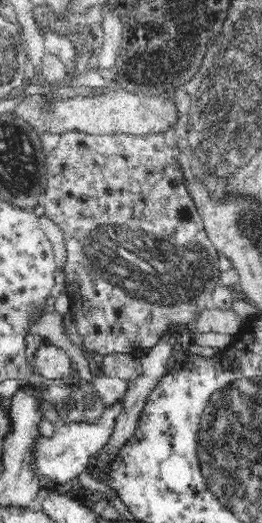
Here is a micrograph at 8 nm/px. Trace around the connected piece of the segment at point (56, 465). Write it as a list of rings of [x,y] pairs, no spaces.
[[[121,404],[105,408],[102,421],[96,424],[85,422],[61,422],[56,432],[49,436],[39,435],[33,437],[33,443],[29,453],[33,463],[32,470],[37,477],[52,479],[58,484],[64,484],[78,477],[90,467],[92,459],[99,453],[102,447],[107,445],[110,433],[112,432],[115,418],[121,413]]]

